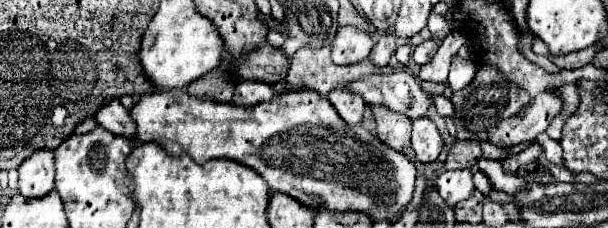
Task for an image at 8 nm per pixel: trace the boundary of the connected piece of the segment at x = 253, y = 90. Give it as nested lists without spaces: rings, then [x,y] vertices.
[[[241,81],[235,87],[233,103],[239,107],[251,107],[263,101],[269,101],[273,97],[273,87],[267,83],[257,83],[257,81]]]

